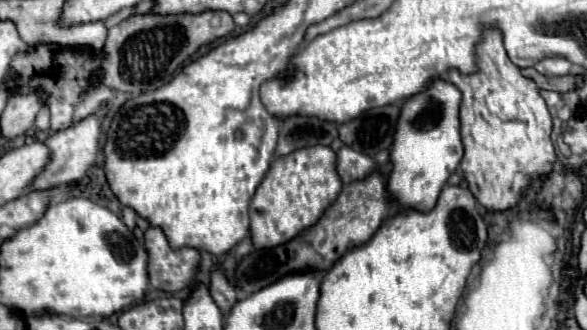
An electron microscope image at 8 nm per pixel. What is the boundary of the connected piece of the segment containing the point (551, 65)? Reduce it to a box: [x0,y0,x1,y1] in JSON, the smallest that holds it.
[535,59,571,75]

